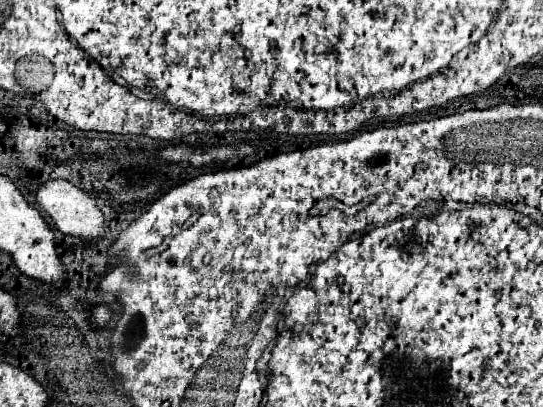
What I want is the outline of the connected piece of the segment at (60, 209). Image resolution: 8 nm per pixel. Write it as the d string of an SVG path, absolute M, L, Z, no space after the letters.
M58 178L58 180L48 180L48 182L40 184L40 188L36 190L36 202L54 220L56 228L64 234L94 240L94 238L104 236L104 232L106 232L106 222L104 222L104 216L102 216L100 208L94 204L94 200L84 190L76 188L68 180Z

